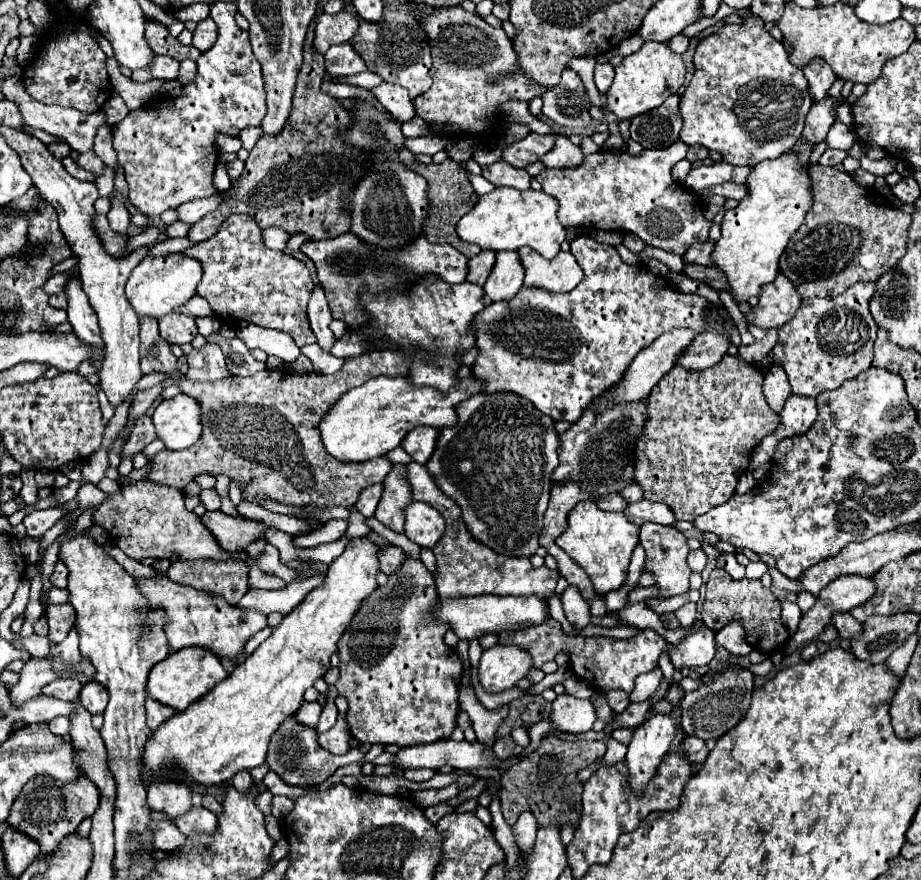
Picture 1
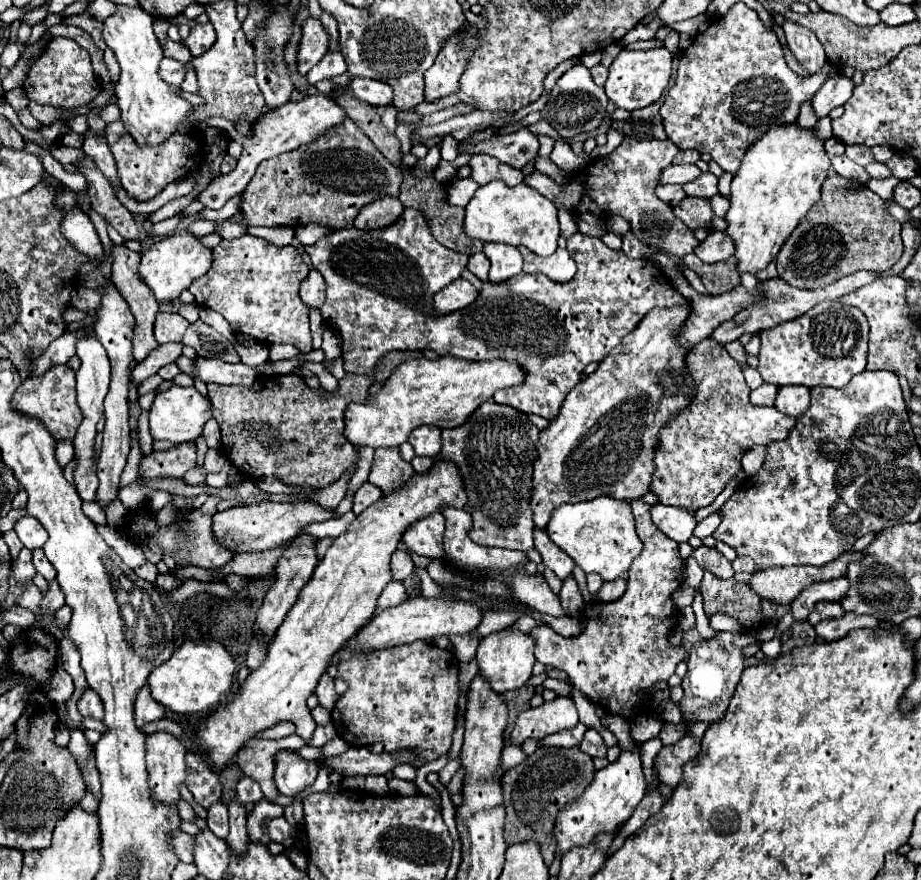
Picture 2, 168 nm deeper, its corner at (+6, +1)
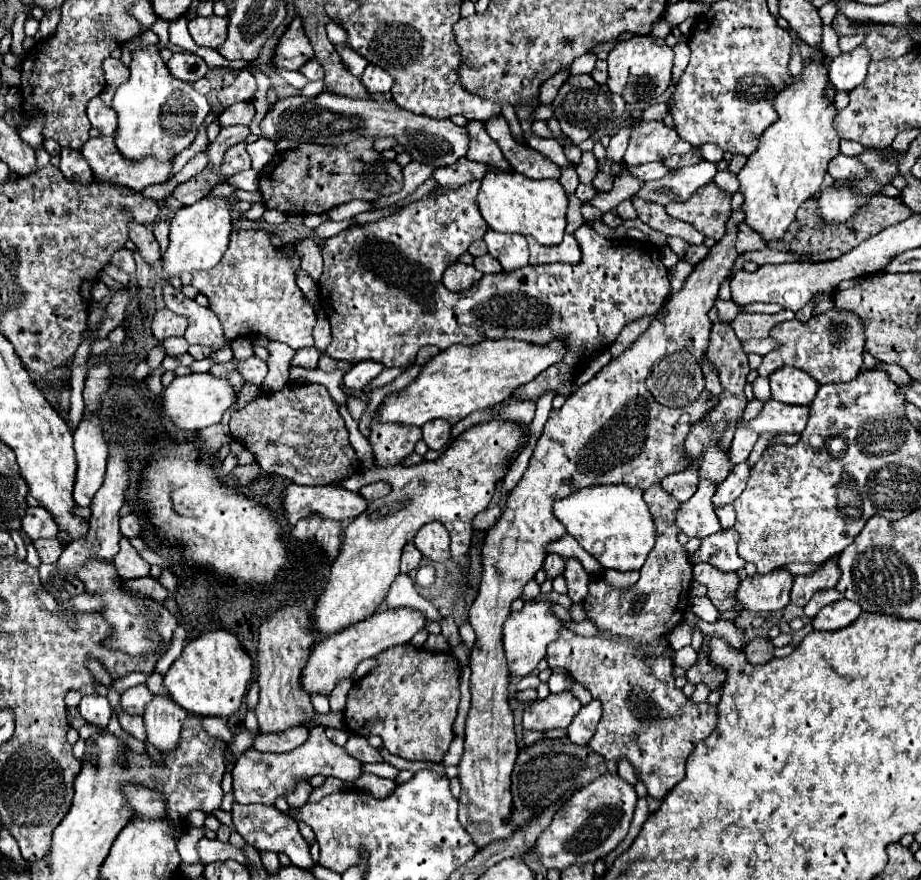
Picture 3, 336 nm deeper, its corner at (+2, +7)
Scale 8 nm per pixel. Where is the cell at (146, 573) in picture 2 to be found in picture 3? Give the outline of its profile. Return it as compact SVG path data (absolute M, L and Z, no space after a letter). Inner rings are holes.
M122 535L119 542L120 550L114 557L114 563L118 567L118 575L122 579L138 579L150 575L150 563L146 563L140 553L132 547L128 539Z

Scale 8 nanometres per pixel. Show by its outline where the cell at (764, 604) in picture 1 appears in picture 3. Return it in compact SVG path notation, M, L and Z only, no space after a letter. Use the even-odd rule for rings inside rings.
M708 563L694 565L694 579L706 585L706 597L716 605L718 611L742 609L742 603L736 597L736 589L740 585L740 577L736 573L724 573Z

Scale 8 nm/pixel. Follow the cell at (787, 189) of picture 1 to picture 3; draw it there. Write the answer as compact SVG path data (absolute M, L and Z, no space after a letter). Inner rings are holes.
M806 63L802 79L802 83L794 83L778 95L778 101L774 101L778 121L762 133L756 151L738 173L740 193L744 195L744 223L760 233L766 243L784 237L798 207L818 195L828 163L840 153L840 137L832 127L836 109L824 99L828 71L816 63Z

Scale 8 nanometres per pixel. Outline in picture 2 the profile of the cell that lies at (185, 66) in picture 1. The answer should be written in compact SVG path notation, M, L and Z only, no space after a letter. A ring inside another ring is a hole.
M188 65L188 73L186 73L186 79L180 85L180 89L186 93L198 93L198 81L196 81L196 73L194 73L192 65Z

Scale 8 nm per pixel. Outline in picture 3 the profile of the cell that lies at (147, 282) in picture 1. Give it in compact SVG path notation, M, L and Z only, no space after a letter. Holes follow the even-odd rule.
M206 197L196 201L194 205L178 209L170 223L170 245L160 259L164 273L168 277L180 277L182 273L212 269L214 265L218 265L228 247L230 225L232 225L230 205L224 201L224 197L220 199Z

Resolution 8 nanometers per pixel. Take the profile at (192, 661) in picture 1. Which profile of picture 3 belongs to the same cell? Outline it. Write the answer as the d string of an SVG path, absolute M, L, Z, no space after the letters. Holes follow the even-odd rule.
M218 629L198 635L182 649L182 655L164 675L164 687L168 689L170 697L188 713L220 717L232 715L240 709L252 677L254 669L248 653L240 647L232 633Z

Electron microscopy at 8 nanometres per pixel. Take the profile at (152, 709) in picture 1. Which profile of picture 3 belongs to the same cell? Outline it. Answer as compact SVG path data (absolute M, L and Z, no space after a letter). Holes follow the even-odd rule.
M140 683L136 687L130 687L122 693L122 709L130 715L142 715L144 707L152 701L152 693L146 687L146 683Z

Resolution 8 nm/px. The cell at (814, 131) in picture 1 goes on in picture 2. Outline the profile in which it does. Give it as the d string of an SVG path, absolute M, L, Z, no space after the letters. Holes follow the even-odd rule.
M838 73L838 75L826 79L822 89L812 99L812 107L818 115L818 119L826 117L834 107L844 105L852 97L852 89L854 89L854 81L850 77L846 77L844 73Z

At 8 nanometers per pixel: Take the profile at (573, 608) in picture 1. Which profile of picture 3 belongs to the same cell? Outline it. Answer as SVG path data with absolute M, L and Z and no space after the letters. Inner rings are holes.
M568 559L564 577L568 583L568 597L572 599L572 603L582 603L588 593L588 581L590 581L590 575L582 567L582 563L578 559Z

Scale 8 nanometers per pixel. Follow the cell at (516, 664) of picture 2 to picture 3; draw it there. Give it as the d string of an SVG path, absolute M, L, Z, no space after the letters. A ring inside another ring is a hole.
M538 601L538 603L524 603L524 607L516 613L510 613L504 623L504 653L508 659L508 671L514 677L526 677L530 675L538 661L546 657L546 645L558 637L558 631L562 629L562 621L552 615L550 601Z

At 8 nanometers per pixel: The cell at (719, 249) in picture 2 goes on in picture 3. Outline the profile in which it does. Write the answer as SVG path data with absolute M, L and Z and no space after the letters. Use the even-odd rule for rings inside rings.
M746 223L738 225L738 239L736 239L736 251L744 253L744 251L756 251L766 247L766 243L762 243L762 237L758 237L758 233L754 233Z

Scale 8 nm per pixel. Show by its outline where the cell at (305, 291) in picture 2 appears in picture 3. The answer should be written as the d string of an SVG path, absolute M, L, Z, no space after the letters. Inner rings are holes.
M312 239L298 241L296 245L298 245L298 253L302 253L302 269L314 281L318 281L318 277L322 275L322 255L320 255L320 247Z

